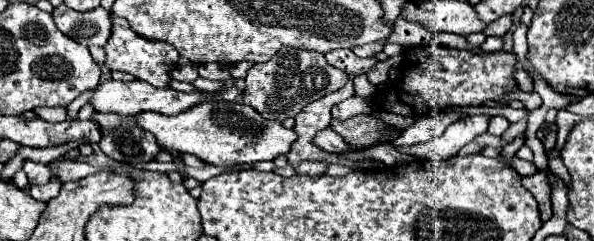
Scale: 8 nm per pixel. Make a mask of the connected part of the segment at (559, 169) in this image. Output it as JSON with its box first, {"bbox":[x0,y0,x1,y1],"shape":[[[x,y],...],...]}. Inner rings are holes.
{"bbox":[549,159,571,189],"shape":[[[549,159],[549,169],[557,175],[559,178],[561,178],[566,187],[569,189],[569,184],[571,181],[570,174],[567,170],[567,168],[564,166],[562,159]]]}

